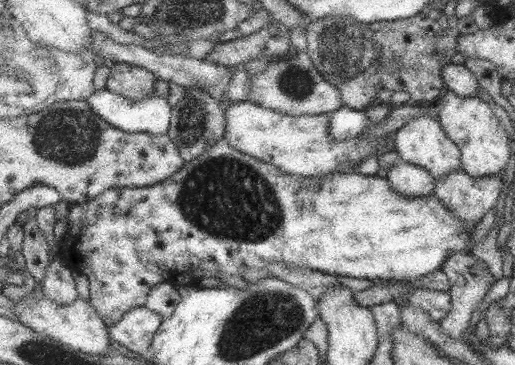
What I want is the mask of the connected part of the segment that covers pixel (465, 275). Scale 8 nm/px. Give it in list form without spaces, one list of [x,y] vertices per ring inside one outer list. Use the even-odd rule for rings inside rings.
[[[450,253],[441,267],[441,271],[446,275],[449,283],[451,309],[444,318],[438,321],[438,328],[448,338],[454,338],[454,340],[462,338],[462,334],[469,328],[470,314],[478,308],[482,298],[484,298],[484,294],[495,282],[487,268],[478,267],[478,261],[478,259],[468,253]]]

